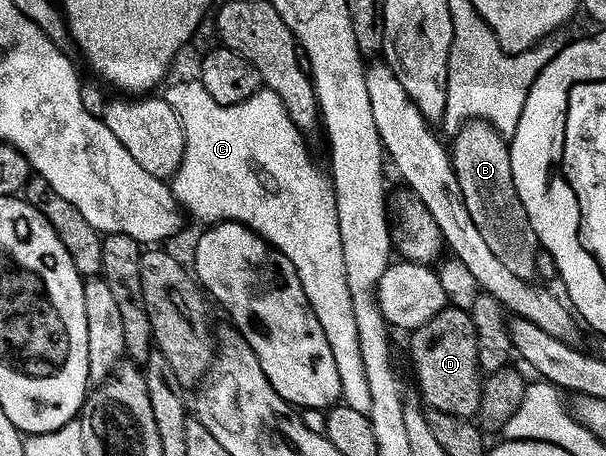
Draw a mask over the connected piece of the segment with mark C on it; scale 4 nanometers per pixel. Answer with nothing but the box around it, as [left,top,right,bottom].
[163,81,371,412]

